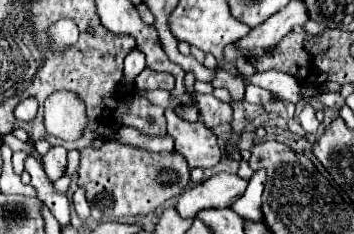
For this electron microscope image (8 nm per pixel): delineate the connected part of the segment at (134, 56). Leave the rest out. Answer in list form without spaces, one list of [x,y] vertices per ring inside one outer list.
[[[136,47],[126,55],[126,59],[124,59],[124,75],[126,75],[126,87],[130,87],[132,85],[132,79],[142,71],[146,67],[146,63],[144,63],[144,55],[142,55],[142,51],[138,51]]]

